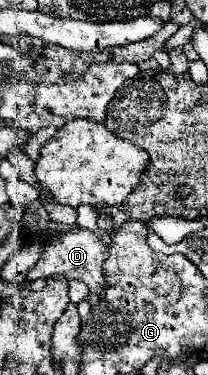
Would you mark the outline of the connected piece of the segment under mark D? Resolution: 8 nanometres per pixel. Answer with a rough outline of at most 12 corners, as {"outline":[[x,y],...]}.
{"outline":[[72,227],[42,245],[26,281],[64,275],[106,289],[108,247]]}

